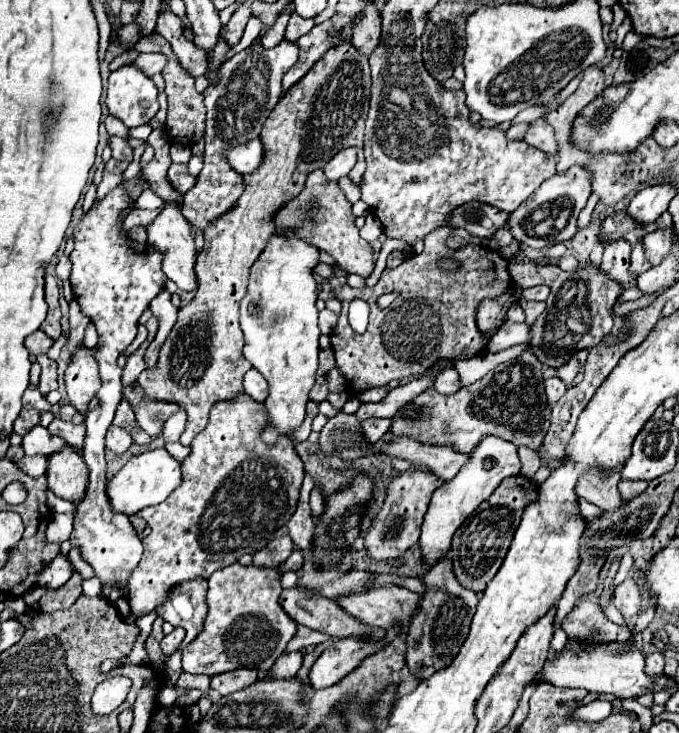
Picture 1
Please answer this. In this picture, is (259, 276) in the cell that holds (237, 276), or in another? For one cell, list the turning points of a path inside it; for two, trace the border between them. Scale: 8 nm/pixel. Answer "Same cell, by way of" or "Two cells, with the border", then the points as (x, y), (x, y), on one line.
Two cells, with the border (239, 316), (240, 304), (247, 292), (250, 268), (254, 264), (255, 259), (258, 259), (263, 247), (266, 247), (270, 238)

